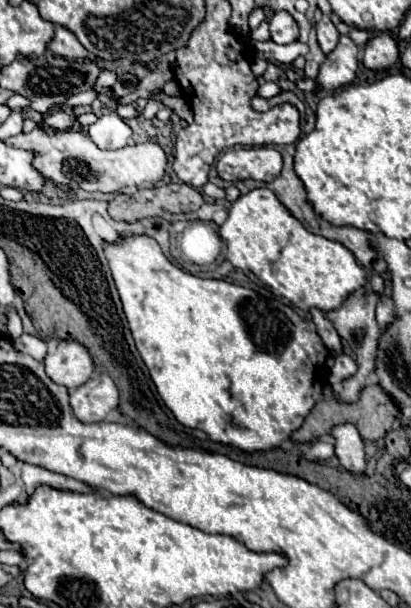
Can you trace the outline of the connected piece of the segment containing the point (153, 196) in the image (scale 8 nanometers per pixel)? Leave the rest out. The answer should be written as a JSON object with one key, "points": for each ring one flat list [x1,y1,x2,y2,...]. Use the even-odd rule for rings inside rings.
{"points":[[170,183,166,187,142,189,136,195,116,195,108,213,116,221,140,221,144,217,162,217,162,213,190,213,204,203,198,189,186,183]]}

